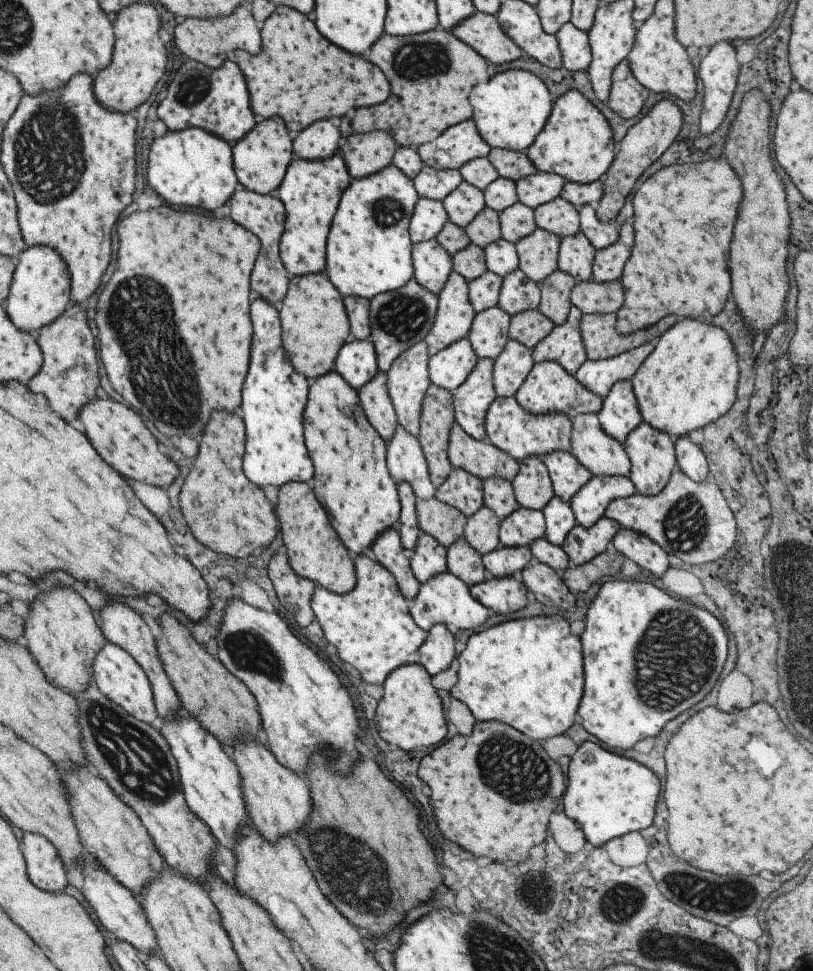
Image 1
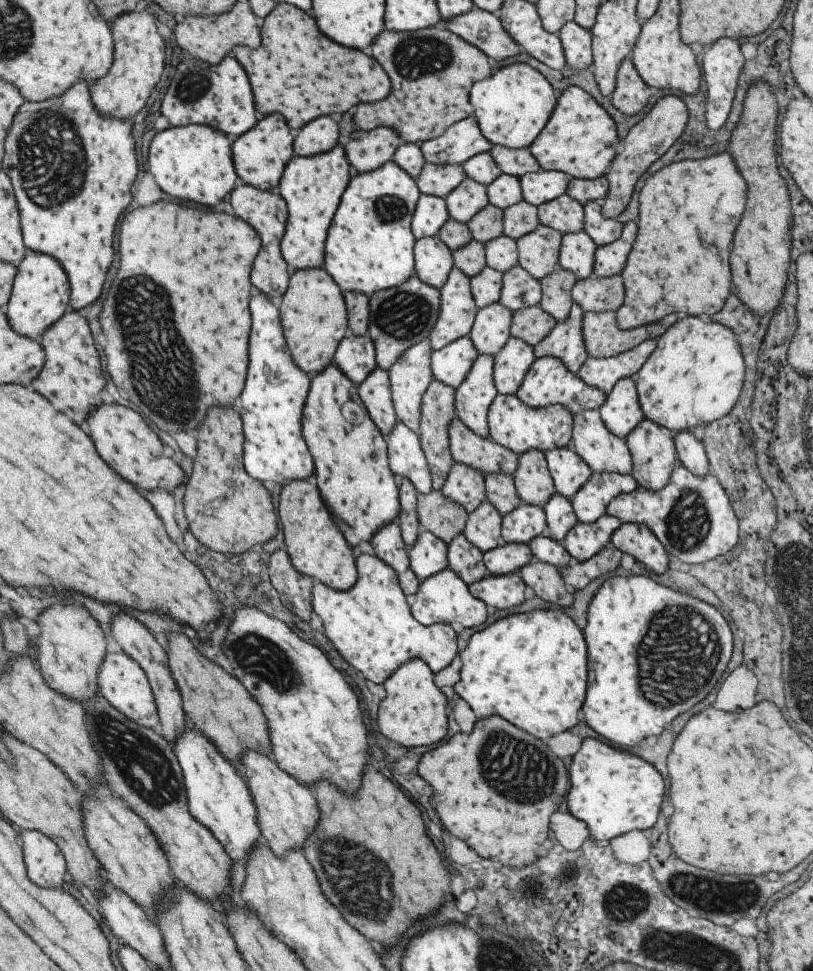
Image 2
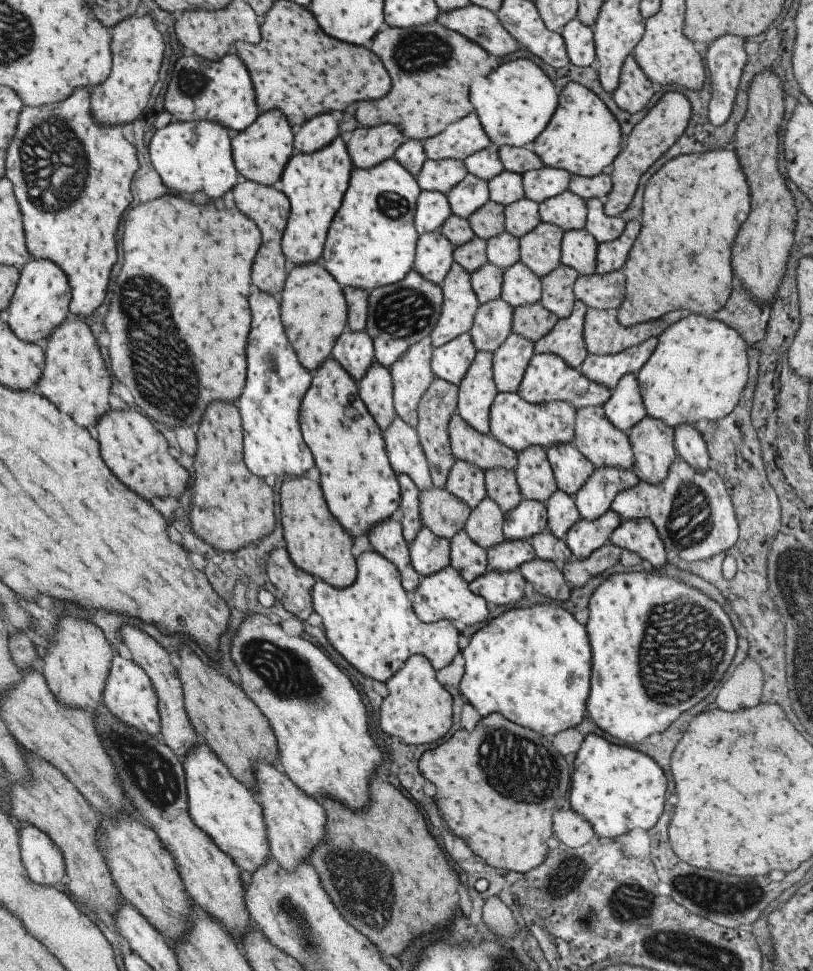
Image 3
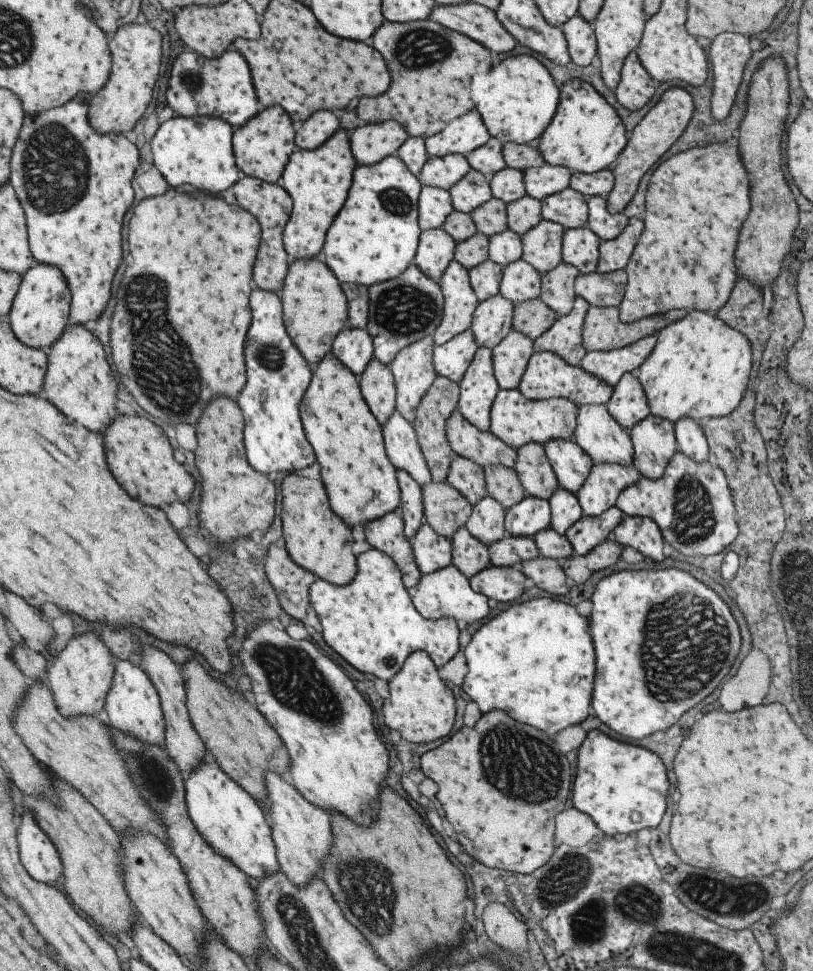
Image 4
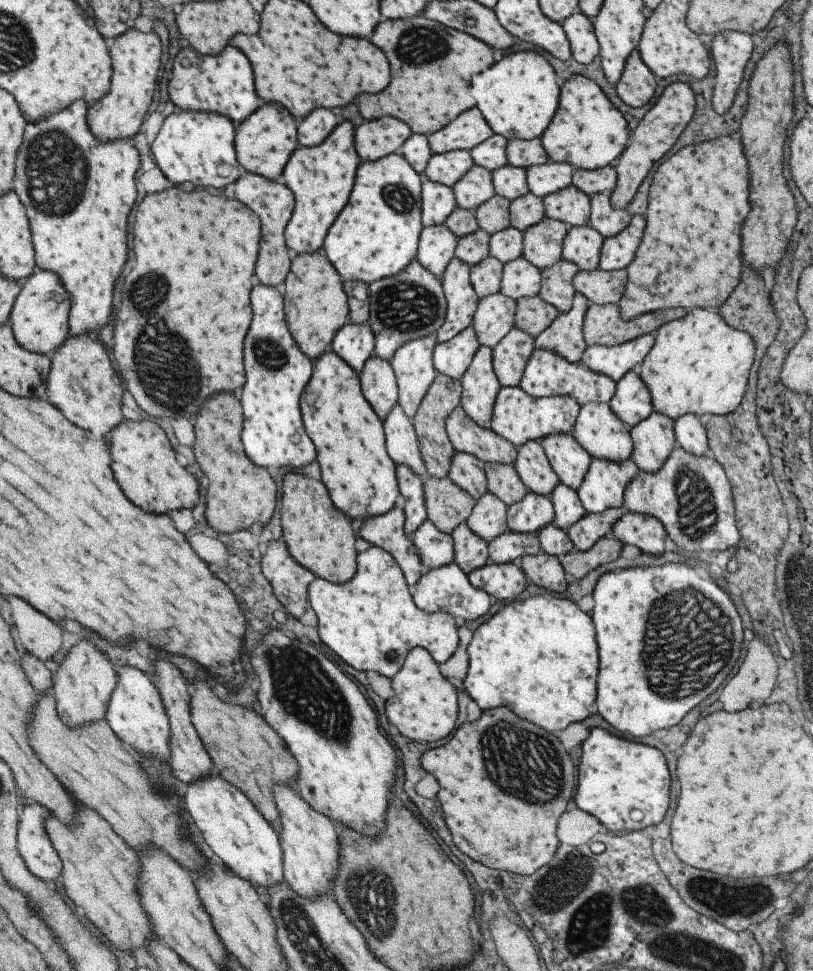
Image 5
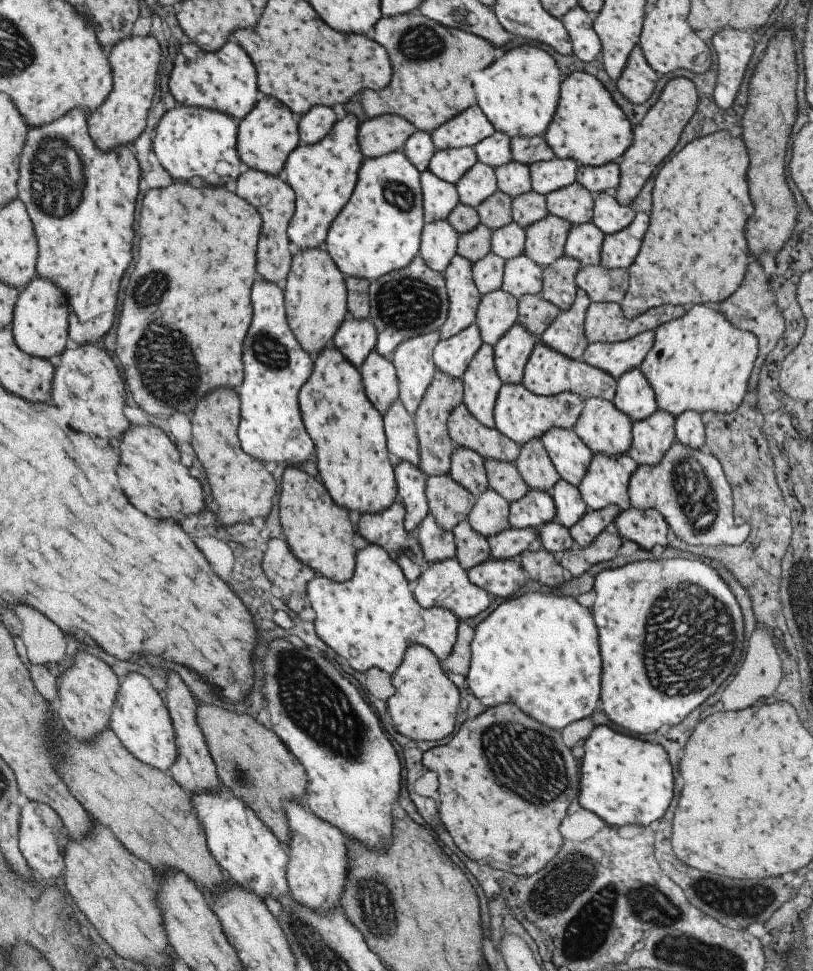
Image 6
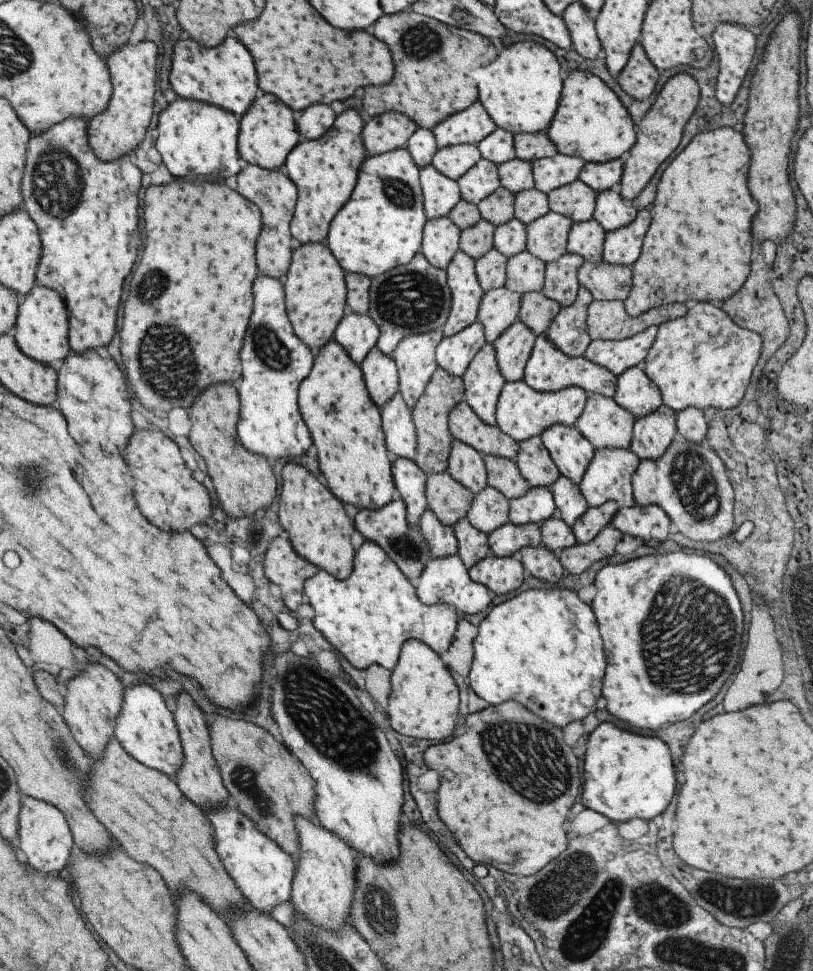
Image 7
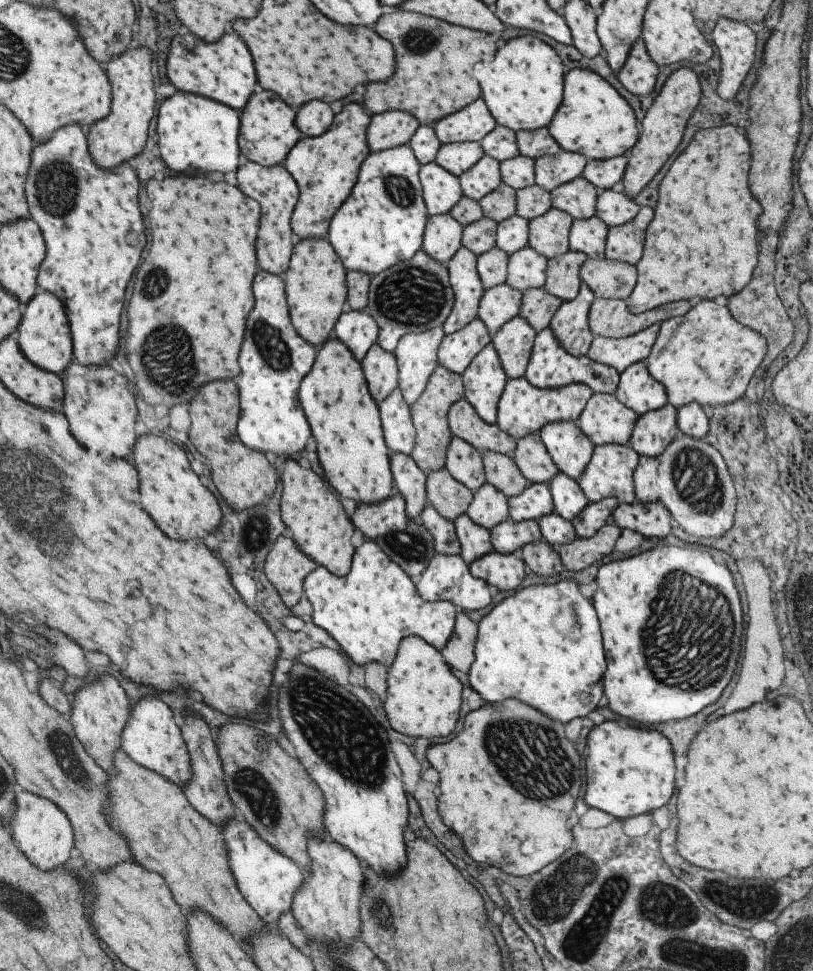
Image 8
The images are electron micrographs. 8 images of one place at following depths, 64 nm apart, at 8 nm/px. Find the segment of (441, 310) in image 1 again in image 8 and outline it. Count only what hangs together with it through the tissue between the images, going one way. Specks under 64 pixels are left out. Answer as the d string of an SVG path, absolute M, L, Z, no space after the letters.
M459 247L445 266L454 299L441 328L444 334L451 334L476 317L483 288L476 271L476 256L471 250Z

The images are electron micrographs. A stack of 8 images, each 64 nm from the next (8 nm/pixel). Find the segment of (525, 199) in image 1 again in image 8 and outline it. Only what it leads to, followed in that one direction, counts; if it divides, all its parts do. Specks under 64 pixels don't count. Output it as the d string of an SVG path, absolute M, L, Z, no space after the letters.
M560 150L555 154L545 154L534 160L534 184L543 190L553 190L575 177L581 176L587 160L581 154Z

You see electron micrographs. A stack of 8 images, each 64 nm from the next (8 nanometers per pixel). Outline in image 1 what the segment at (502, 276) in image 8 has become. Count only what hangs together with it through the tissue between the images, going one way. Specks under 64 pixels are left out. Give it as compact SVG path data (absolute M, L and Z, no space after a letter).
M485 271L481 276L467 283L469 304L473 306L475 313L496 304L501 281L502 279L497 274Z

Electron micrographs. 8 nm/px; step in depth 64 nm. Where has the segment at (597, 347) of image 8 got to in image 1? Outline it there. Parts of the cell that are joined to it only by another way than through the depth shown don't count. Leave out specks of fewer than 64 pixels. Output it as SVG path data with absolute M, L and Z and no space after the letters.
M655 341L645 342L633 350L625 351L614 357L599 360L585 359L575 371L574 377L581 386L604 399L615 382L628 380L635 374L641 362L653 350Z

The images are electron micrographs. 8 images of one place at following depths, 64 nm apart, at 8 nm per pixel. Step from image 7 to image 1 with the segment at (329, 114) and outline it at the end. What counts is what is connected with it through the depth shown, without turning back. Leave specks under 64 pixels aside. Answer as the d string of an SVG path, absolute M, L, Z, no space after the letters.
M329 120L313 122L292 141L292 154L303 160L321 160L333 156L333 152L338 150L339 136L338 128Z

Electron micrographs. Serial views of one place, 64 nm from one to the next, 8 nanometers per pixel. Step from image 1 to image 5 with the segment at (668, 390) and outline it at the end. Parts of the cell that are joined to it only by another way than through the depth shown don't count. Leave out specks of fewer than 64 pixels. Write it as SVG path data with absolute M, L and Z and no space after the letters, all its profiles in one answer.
M695 308L685 318L661 326L653 334L654 344L637 366L639 379L650 395L652 410L675 421L685 414L699 418L703 414L726 415L737 408L745 392L749 371L753 364L755 346L746 332L731 328L718 313Z

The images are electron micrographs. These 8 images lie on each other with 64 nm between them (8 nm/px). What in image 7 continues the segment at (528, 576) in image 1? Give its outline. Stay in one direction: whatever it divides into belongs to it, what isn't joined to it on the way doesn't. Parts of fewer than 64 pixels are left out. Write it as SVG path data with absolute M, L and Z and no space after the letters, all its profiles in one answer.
M543 545L525 546L520 548L516 554L523 568L537 580L557 584L559 578L565 571L559 562L557 553L551 552Z

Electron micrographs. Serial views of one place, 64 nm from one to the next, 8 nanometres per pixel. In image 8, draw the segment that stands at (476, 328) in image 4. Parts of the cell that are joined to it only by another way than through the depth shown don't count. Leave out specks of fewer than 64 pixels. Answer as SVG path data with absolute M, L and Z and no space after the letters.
M505 283L483 290L476 317L485 325L490 340L497 328L501 328L501 324L518 314L521 295Z

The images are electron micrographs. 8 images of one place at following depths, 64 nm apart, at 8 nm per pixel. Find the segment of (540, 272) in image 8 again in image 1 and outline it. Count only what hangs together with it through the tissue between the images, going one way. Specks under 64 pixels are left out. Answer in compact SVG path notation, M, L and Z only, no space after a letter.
M519 268L503 276L496 306L511 317L525 310L538 308L540 302L539 284L531 282Z

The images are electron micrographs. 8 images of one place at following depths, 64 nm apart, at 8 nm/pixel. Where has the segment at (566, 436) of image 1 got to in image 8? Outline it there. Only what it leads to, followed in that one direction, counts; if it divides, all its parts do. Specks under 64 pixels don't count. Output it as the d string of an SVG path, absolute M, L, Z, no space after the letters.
M524 376L509 378L497 403L495 424L499 430L517 440L527 434L538 432L541 426L551 422L575 422L592 394L593 390L585 384L567 384L555 389L545 389L529 384Z

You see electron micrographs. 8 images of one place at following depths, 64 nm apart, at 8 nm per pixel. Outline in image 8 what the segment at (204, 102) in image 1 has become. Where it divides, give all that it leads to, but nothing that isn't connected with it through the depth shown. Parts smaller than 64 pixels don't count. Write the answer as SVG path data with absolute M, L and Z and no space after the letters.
M189 32L177 34L170 41L165 70L168 82L176 90L201 94L203 98L221 102L233 110L241 110L245 106L257 82L249 50L237 34L225 33L212 43L203 42Z

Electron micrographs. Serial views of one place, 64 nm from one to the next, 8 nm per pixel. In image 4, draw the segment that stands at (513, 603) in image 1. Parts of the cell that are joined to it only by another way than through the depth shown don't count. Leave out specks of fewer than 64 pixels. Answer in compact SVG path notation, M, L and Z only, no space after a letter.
M519 565L513 567L489 566L471 576L468 579L468 584L471 590L483 594L487 599L491 598L497 602L515 602L524 592L523 582L525 582L525 579L525 576L520 572Z

